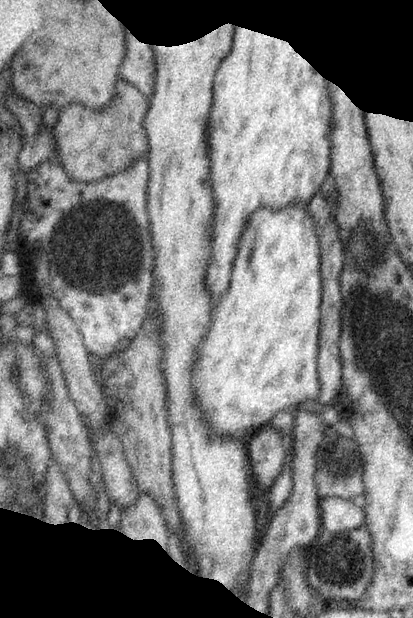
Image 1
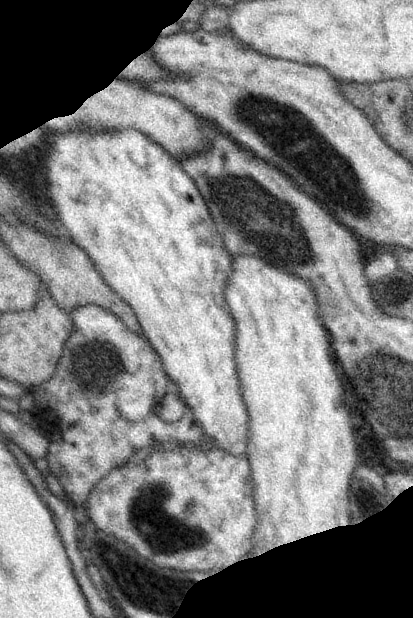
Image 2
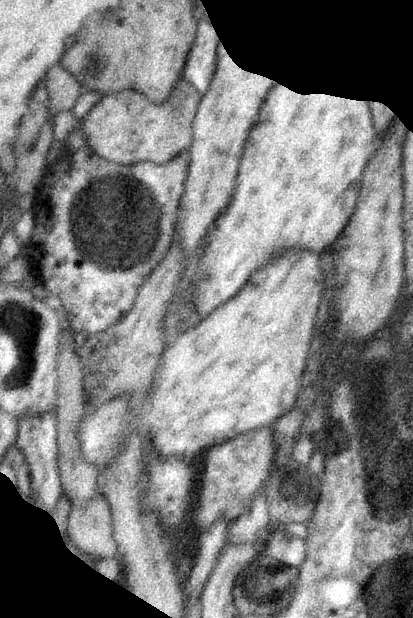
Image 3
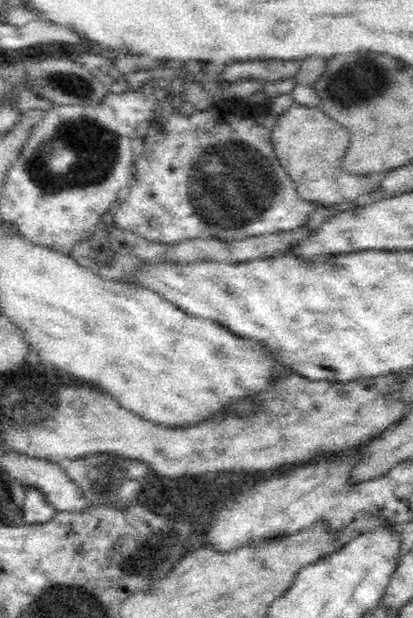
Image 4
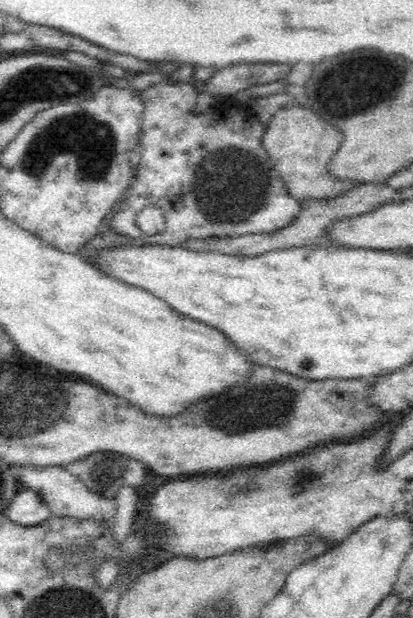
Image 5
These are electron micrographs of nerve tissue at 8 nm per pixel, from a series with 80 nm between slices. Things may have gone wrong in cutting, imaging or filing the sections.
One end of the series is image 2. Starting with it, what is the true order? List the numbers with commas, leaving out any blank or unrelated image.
2, 5, 4, 3, 1

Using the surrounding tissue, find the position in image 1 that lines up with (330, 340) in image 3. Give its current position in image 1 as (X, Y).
(333, 308)

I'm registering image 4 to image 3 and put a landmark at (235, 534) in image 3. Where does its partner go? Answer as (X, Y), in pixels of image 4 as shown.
(30, 452)

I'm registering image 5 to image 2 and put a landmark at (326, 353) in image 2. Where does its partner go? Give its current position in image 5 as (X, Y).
(98, 376)

